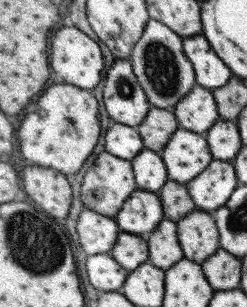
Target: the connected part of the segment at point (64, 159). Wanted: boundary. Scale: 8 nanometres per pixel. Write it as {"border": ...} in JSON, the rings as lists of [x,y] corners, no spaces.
{"border":[[[51,85],[31,105],[31,111],[17,127],[17,141],[23,159],[37,167],[53,169],[70,178],[91,154],[99,139],[97,102],[90,90],[73,85]]]}

